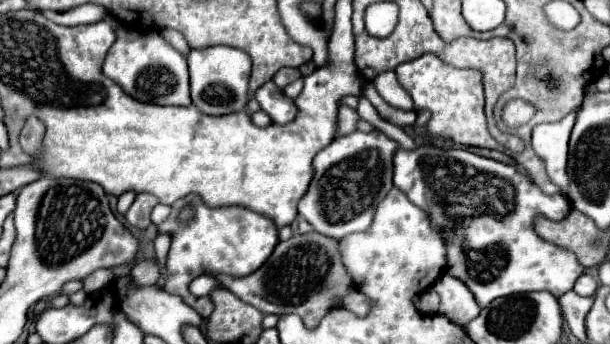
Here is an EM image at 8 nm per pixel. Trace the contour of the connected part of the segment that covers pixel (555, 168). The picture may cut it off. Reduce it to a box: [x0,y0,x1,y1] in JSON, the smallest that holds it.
[532,107,580,195]

